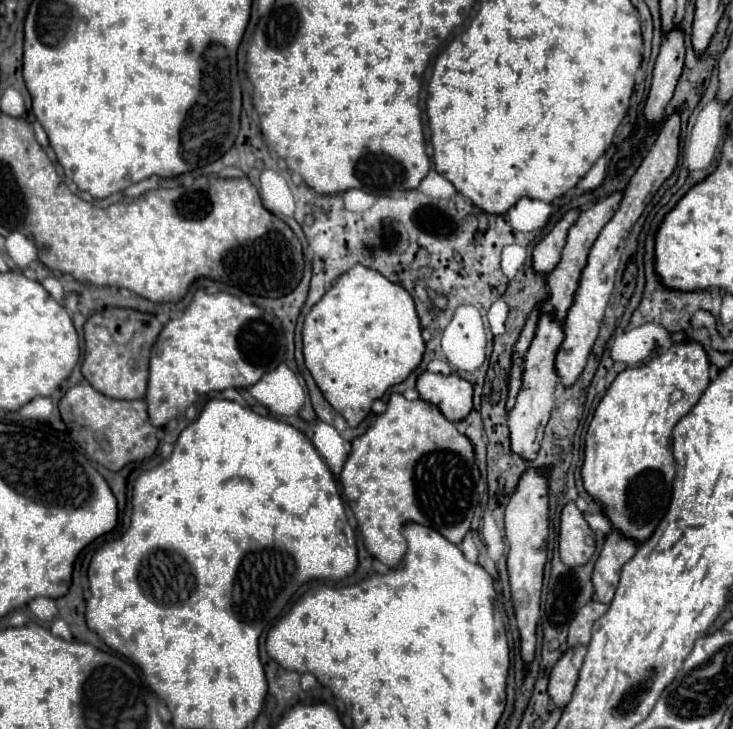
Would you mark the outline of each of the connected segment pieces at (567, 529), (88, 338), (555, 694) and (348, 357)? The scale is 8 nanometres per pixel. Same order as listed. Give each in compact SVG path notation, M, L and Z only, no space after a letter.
M567 503L561 513L559 553L569 567L585 565L595 553L595 535L575 503Z
M105 309L87 319L83 327L85 359L83 377L111 399L143 399L149 379L149 353L163 325L155 315L135 309Z
M575 645L563 653L549 675L549 695L557 707L565 707L571 701L573 689L579 679L579 669L583 665L587 647Z
M355 265L349 273L343 273L325 297L321 297L321 301L309 311L303 323L305 365L323 397L345 417L349 427L357 427L369 415L371 403L383 397L389 387L403 383L417 369L423 353L425 341L421 337L419 317L409 291L363 265Z

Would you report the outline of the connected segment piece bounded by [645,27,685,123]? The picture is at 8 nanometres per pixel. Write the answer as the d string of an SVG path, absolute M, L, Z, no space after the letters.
M673 27L663 35L661 51L653 69L651 91L645 103L645 117L649 123L659 123L663 119L665 107L673 97L673 89L679 81L685 61L685 41L683 29Z

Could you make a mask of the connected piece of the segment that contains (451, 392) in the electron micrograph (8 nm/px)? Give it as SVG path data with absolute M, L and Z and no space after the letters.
M425 371L417 379L417 391L423 401L437 405L451 423L465 419L473 409L473 385L455 373L445 377Z

